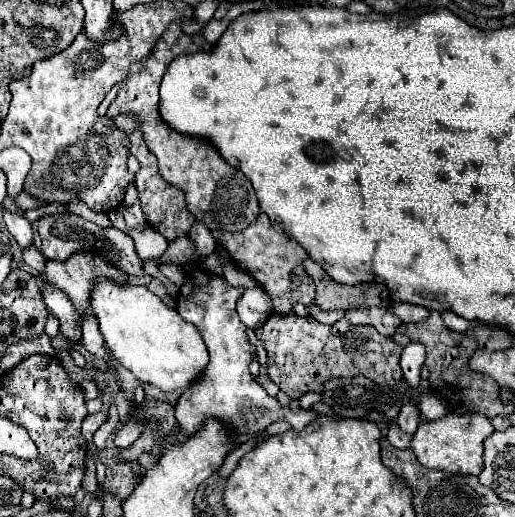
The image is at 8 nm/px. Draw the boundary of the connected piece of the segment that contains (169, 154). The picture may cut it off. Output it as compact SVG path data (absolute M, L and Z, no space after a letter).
M175 19L167 31L161 35L161 39L155 45L153 55L147 57L147 61L143 61L143 71L133 75L119 91L119 95L115 97L115 101L111 103L111 107L107 109L106 117L113 118L121 113L133 115L139 123L139 131L143 135L145 145L149 147L149 151L157 157L159 161L159 173L163 175L163 179L175 187L181 187L187 195L187 207L189 211L203 221L211 231L215 229L229 229L229 231L243 231L247 229L251 223L255 223L255 219L261 213L255 189L251 185L251 181L237 169L227 165L221 155L207 143L201 139L193 139L193 137L179 137L175 135L175 131L171 131L161 119L159 119L159 83L161 77L167 69L167 65L179 57L179 55L187 55L187 53L197 53L197 51L211 51L211 43L207 43L203 39L203 35L185 35L181 25L189 23L191 19Z

